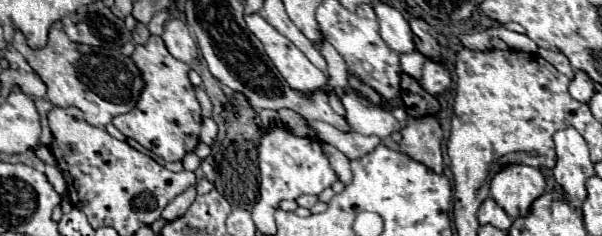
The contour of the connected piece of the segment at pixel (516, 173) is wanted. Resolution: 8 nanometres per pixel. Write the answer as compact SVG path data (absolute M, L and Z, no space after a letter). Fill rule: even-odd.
M510 163L504 165L490 181L490 193L494 201L512 217L520 217L528 211L532 201L544 193L546 181L540 169Z

